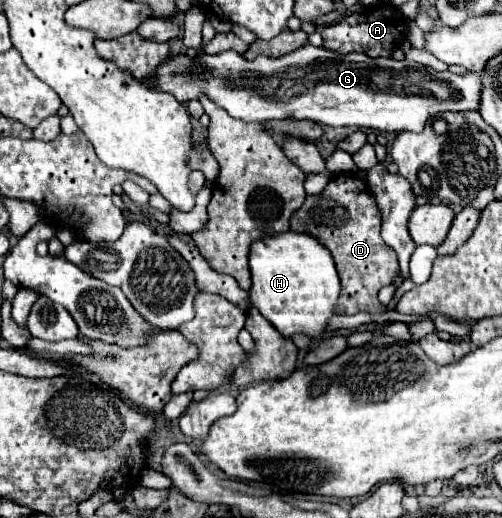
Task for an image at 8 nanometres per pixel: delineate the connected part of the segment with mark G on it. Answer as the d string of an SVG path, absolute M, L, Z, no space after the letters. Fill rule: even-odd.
M306 44L306 46L302 46L302 48L298 48L298 50L294 50L294 52L290 52L290 54L286 54L286 56L280 56L280 58L268 58L268 56L258 56L258 58L254 58L252 62L250 60L246 60L244 56L240 56L238 52L234 52L234 50L228 50L228 52L220 52L220 54L216 54L216 56L208 56L206 52L202 52L202 54L196 54L196 58L188 58L186 54L176 54L176 56L170 56L168 60L164 60L160 66L158 66L158 70L152 74L152 76L146 76L146 78L142 78L140 80L146 88L150 88L150 90L158 90L158 92L168 92L168 94L172 94L178 102L182 102L182 104L186 104L186 102L190 102L190 100L198 100L202 94L204 96L208 96L214 104L218 104L220 108L224 108L230 116L234 116L234 118L238 118L238 120L244 120L244 122L268 122L268 120L284 120L284 118L290 118L290 120L312 120L312 122L316 122L316 124L322 124L322 126L358 126L358 128L374 128L374 130L382 130L382 132L420 132L422 128L424 128L424 124L426 124L426 120L430 118L430 116L434 116L434 114L438 114L438 112L446 112L446 110L452 110L452 112L462 112L462 110L476 110L478 108L478 102L480 102L480 74L474 74L474 72L468 72L468 74L464 74L464 76L456 76L456 74L452 74L452 72L434 72L432 68L426 68L426 66L422 66L422 64L416 64L416 62L408 62L408 60L394 60L394 58L370 58L368 54L362 54L362 52L350 52L350 54L336 54L336 50L328 50L328 48L314 48L312 44ZM422 68L436 80L436 82L440 82L440 84L444 84L446 86L446 90L448 90L448 98L436 98L434 94L432 96L426 96L426 94L416 94L416 92L412 92L410 90L410 86L412 84L416 84L416 82L412 82L412 80L416 80L416 74L422 74Z

